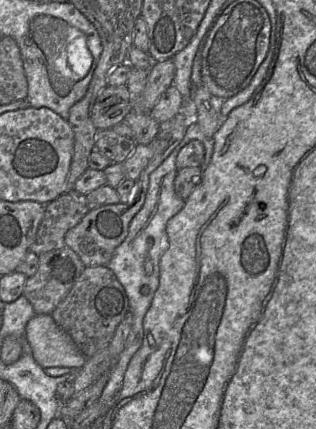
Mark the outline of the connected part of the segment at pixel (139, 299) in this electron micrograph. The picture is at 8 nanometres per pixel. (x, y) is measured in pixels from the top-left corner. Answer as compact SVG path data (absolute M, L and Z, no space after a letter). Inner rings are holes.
M191 121L185 137L180 144L175 147L162 164L150 174L149 187L143 206L132 218L127 237L115 249L107 264L107 267L116 275L126 292L129 302L129 312L132 315L130 331L133 329L131 337L136 336L134 341L137 348L131 353L128 365L133 355L141 347L143 341L143 319L159 286L160 260L166 248L167 223L185 204L185 200L176 193L174 188L174 181L178 173L176 159L181 149L194 140L203 143L204 136L198 124L195 121ZM148 261L153 264L153 273L151 275L146 274L144 270L144 264Z

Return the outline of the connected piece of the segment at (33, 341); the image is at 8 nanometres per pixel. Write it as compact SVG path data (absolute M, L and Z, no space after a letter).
M35 314L28 321L26 340L34 360L42 368L64 367L79 370L88 359L50 314Z

